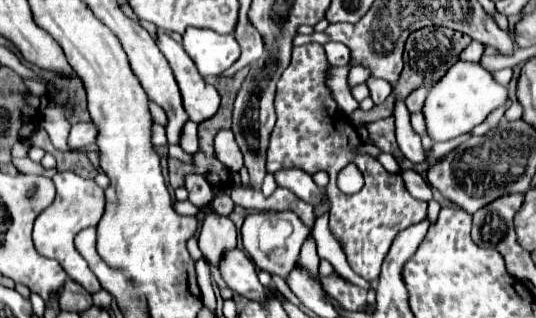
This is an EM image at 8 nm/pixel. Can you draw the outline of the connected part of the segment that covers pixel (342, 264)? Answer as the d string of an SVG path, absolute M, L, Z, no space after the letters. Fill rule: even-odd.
M329 212L316 218L312 230L317 245L317 252L321 259L328 260L336 272L349 282L366 290L372 289L371 283L358 276L347 263L346 256L329 230Z

